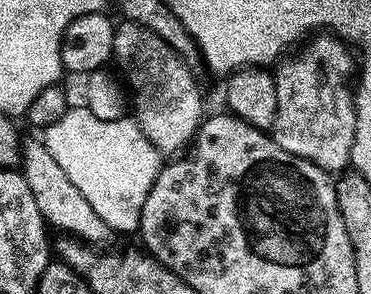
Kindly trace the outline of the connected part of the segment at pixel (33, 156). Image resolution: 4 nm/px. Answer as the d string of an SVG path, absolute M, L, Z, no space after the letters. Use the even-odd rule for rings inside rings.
M27 139L22 146L22 163L20 171L23 178L28 182L28 190L32 190L32 198L36 198L36 206L40 206L40 214L45 218L51 229L59 228L59 233L74 236L86 244L106 246L110 239L116 236L113 228L88 206L88 198L76 190L76 185L68 179L68 174L56 163L56 158L47 150L41 139Z

